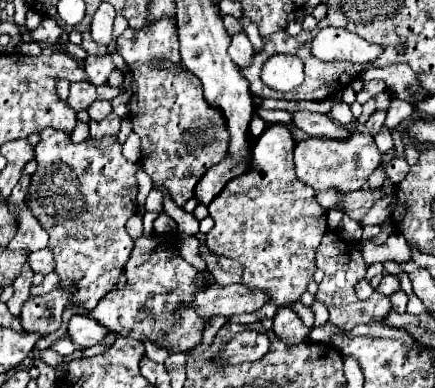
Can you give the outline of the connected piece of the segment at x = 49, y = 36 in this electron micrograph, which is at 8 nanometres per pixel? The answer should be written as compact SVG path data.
M44 18L42 24L36 30L30 32L30 36L40 46L54 46L60 40L60 36L62 36L62 28L56 24L56 20Z

